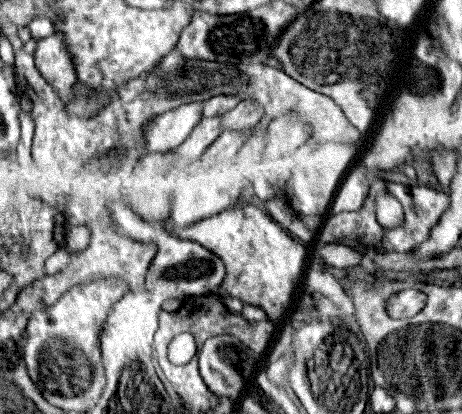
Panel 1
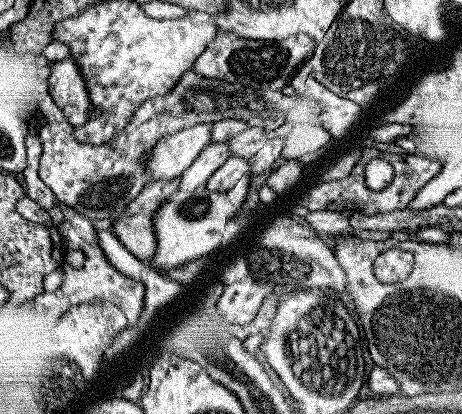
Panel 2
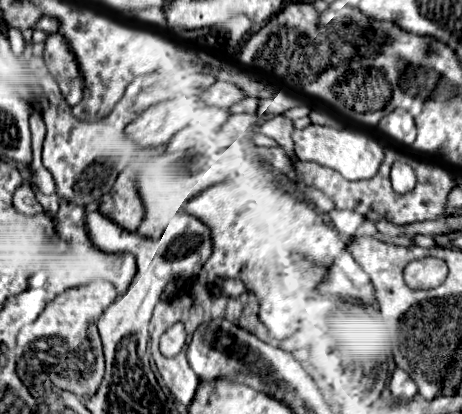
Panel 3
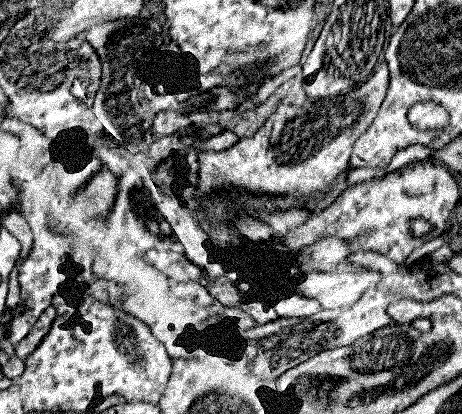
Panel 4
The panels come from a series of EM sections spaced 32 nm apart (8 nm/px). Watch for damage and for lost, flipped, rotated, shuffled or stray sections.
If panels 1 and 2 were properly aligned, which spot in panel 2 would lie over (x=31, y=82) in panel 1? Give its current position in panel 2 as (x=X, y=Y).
(x=42, y=107)

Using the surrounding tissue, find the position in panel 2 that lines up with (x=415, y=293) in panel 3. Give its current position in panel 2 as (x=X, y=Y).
(x=384, y=285)

